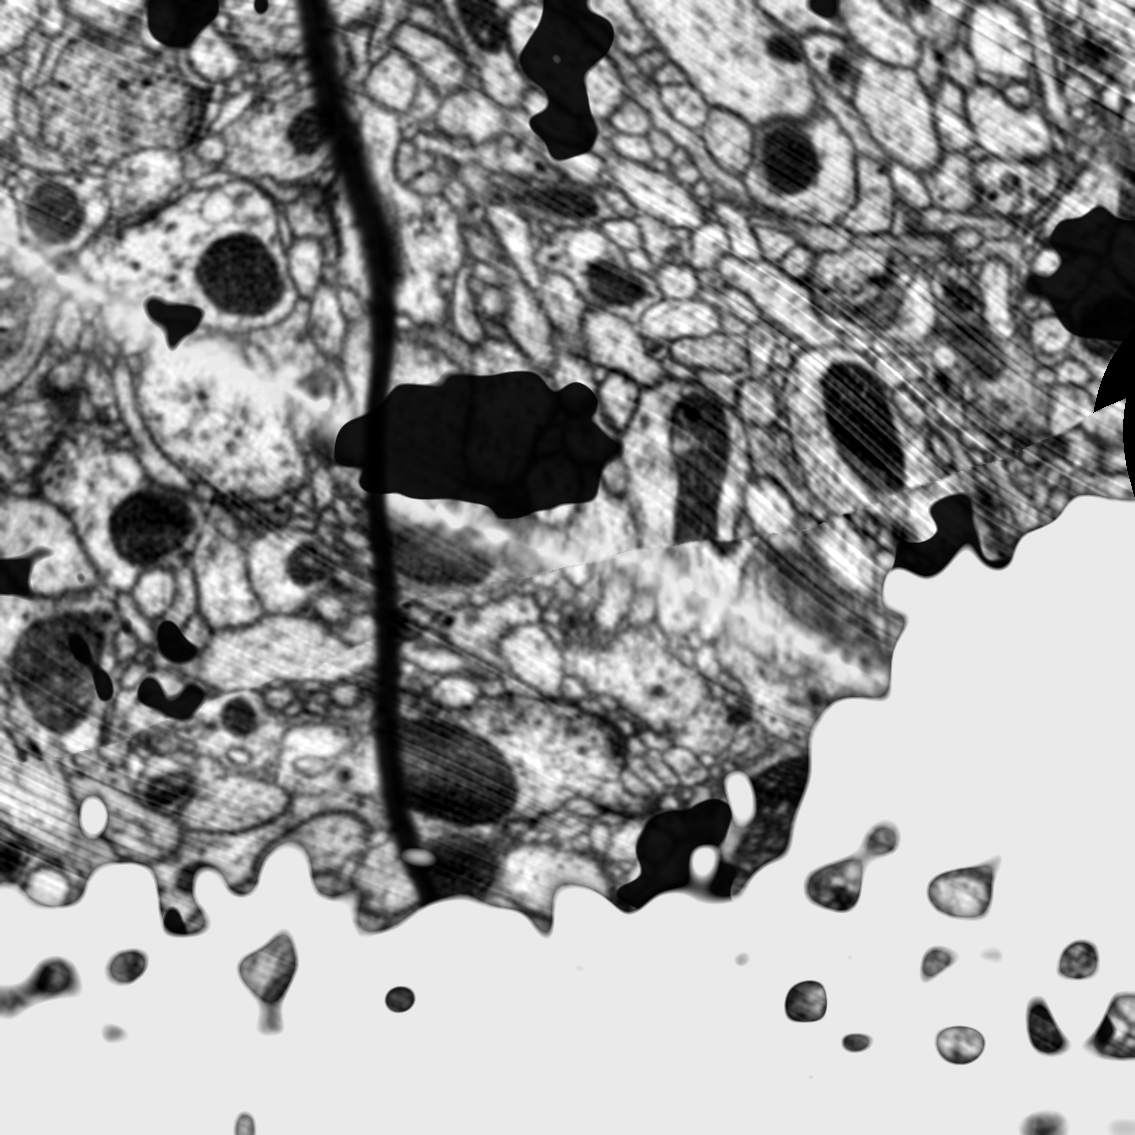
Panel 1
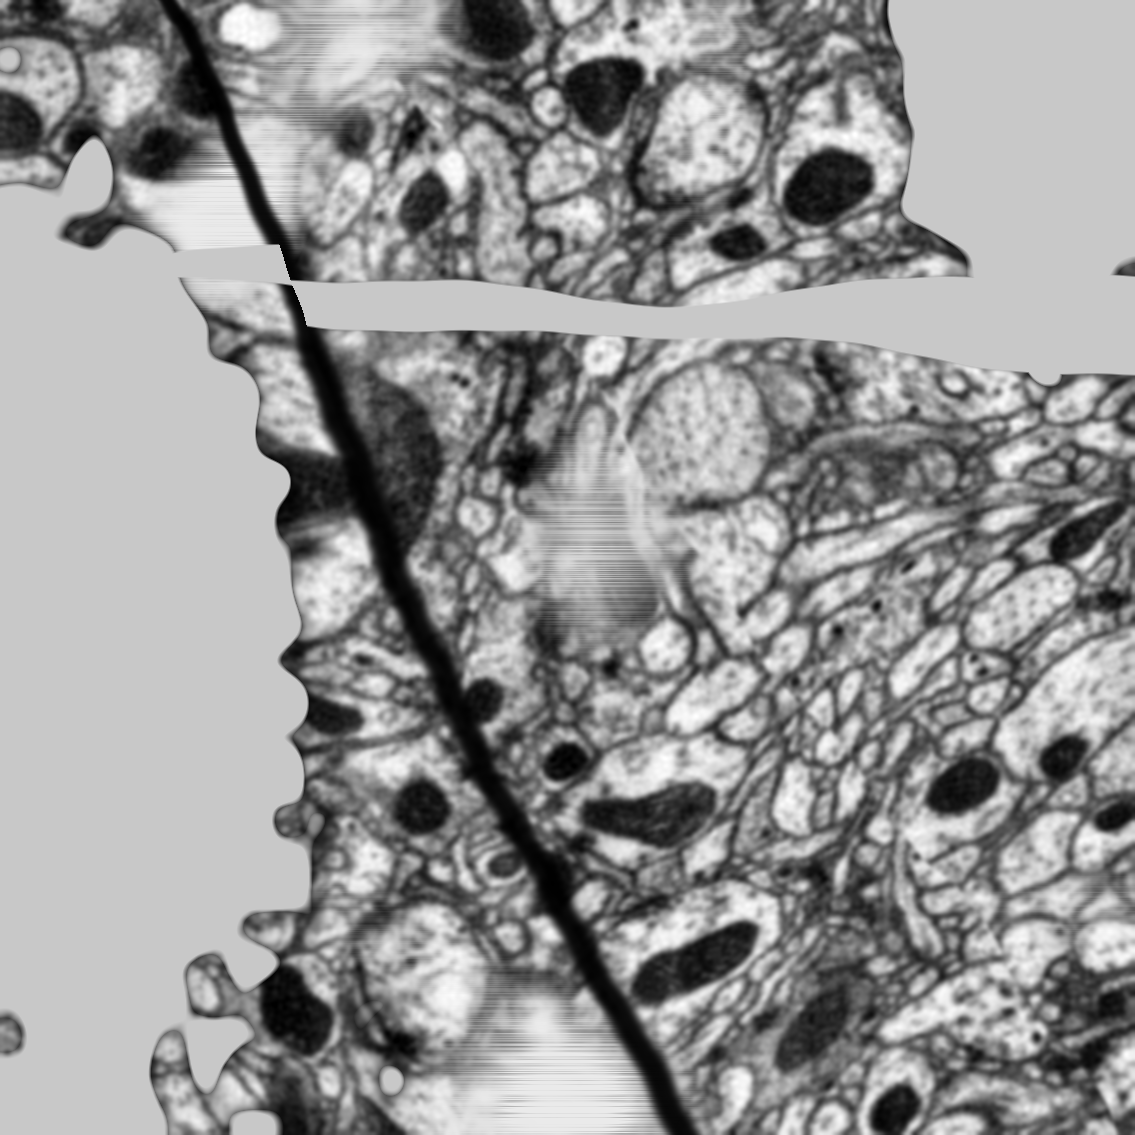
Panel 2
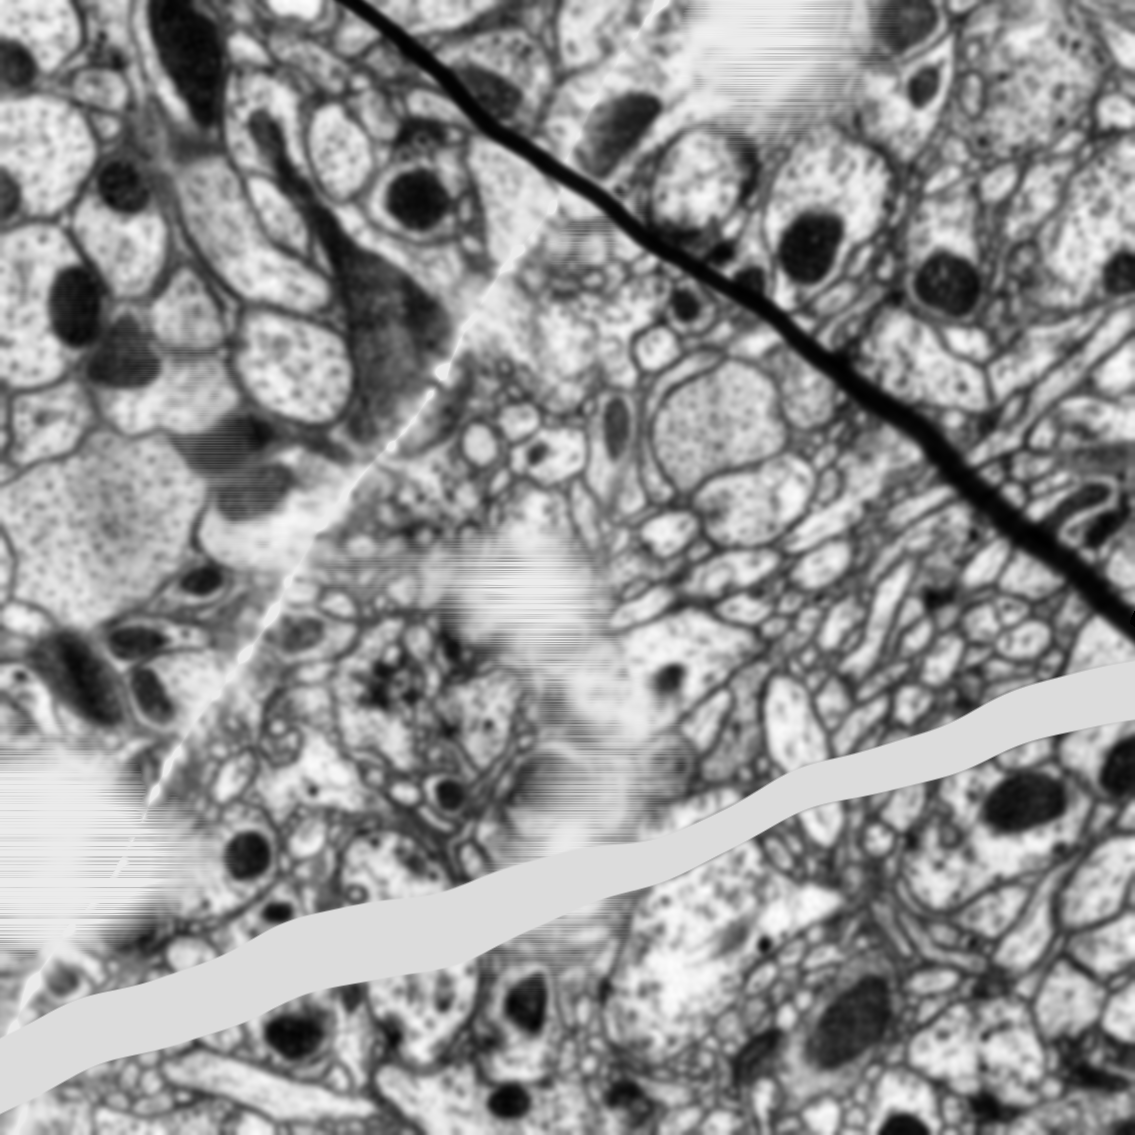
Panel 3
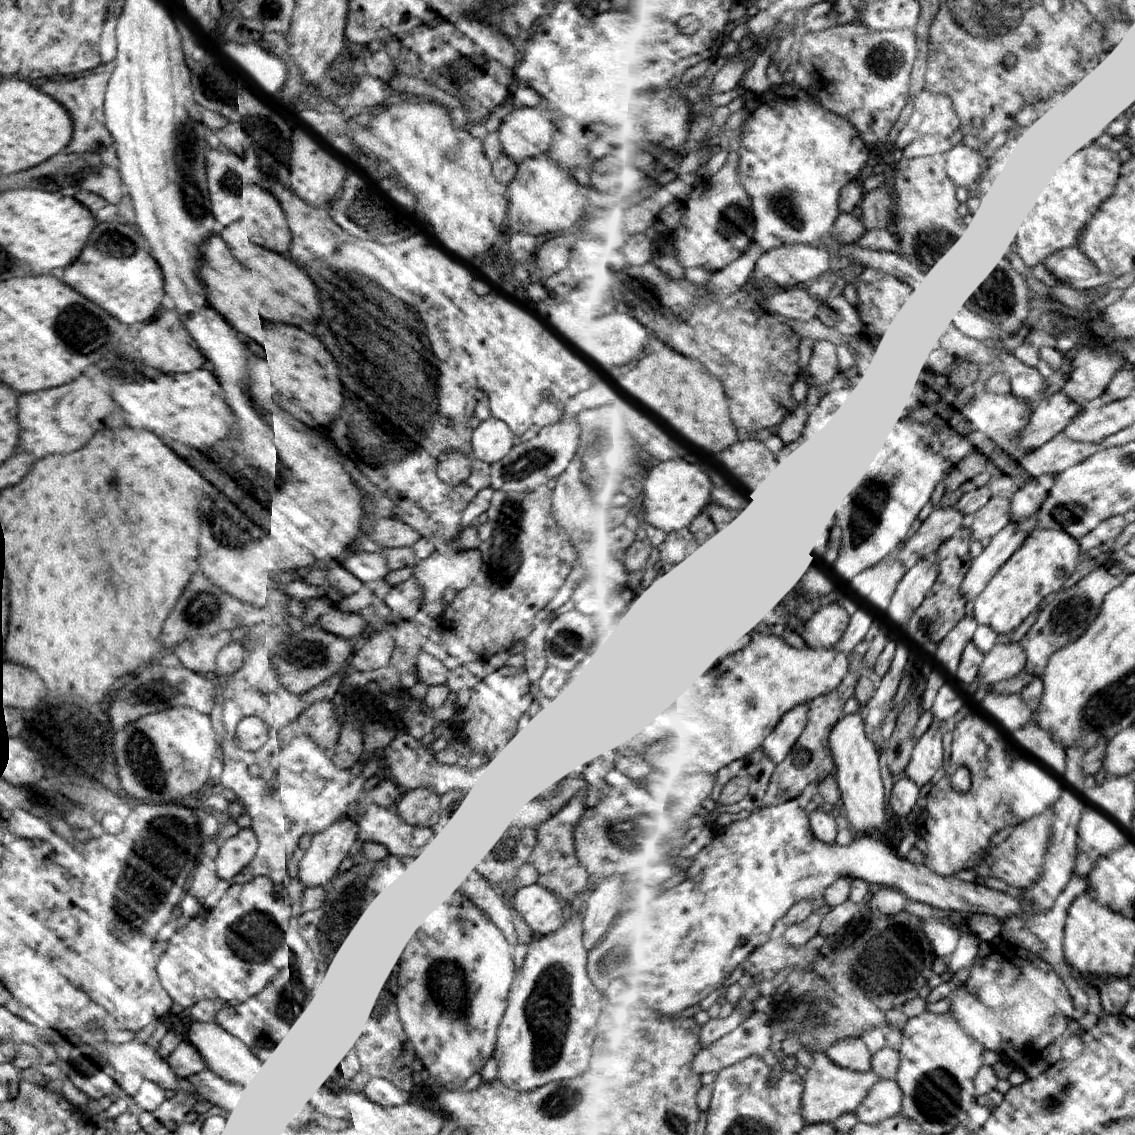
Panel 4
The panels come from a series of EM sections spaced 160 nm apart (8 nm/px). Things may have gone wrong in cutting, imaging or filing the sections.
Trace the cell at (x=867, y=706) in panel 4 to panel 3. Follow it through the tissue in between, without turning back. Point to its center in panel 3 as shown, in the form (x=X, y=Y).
(x=835, y=700)

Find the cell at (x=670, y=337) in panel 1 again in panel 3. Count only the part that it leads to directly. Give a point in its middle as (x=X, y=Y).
(x=795, y=739)

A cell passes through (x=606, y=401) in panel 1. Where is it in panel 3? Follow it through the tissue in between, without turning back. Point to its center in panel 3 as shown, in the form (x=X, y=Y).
(x=748, y=607)

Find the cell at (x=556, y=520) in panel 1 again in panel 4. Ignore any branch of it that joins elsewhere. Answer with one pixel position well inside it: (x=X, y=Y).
(x=674, y=494)

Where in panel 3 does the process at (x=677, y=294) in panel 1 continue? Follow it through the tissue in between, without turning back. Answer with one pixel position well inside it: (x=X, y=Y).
(x=842, y=617)

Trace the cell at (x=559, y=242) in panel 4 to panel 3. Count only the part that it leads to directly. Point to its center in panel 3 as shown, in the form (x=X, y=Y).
(x=593, y=252)

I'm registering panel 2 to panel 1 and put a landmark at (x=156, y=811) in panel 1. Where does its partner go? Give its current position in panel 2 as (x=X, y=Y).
(x=331, y=125)

